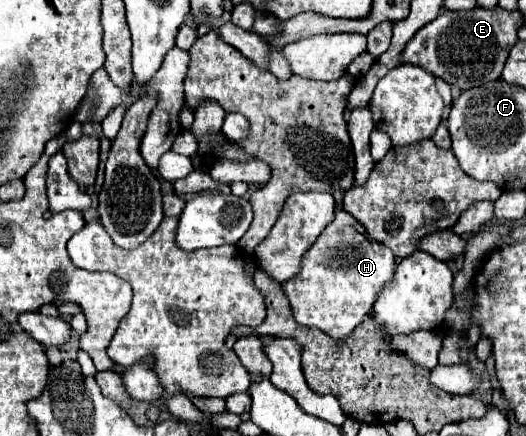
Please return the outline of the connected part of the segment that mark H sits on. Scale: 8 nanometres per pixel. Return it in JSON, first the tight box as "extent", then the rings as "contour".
{"extent":[283,209,395,339],"contour":[[[337,209],[333,223],[325,227],[325,231],[317,237],[317,241],[311,245],[311,249],[303,255],[303,267],[293,281],[283,283],[285,295],[291,301],[293,317],[303,327],[315,327],[327,333],[333,339],[345,339],[351,335],[351,331],[371,313],[373,303],[377,299],[377,293],[381,287],[391,281],[395,275],[395,257],[391,249],[385,249],[385,245],[369,239],[363,225],[353,219],[347,211]]]}

